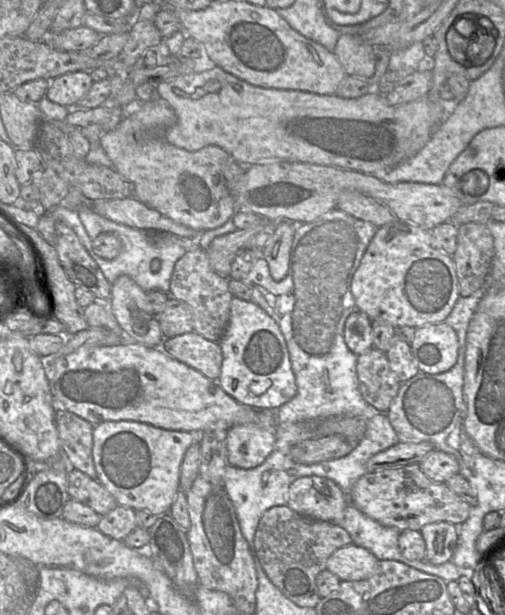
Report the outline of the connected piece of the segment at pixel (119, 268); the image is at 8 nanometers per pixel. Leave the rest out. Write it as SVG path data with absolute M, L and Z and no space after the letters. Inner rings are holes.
M88 206L79 207L77 212L81 223L92 240L101 233L110 232L116 235L122 243L120 253L113 259L101 258L94 251L88 252L110 284L117 277L127 275L145 292L160 290L168 293L175 263L187 251L200 248L197 245L197 239L181 238L169 232L132 228L104 218L92 211ZM153 259L161 261L160 269L157 272L152 272L150 269L150 263Z

